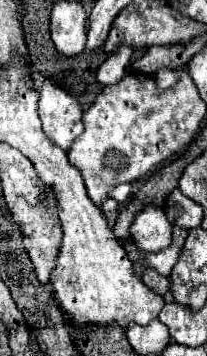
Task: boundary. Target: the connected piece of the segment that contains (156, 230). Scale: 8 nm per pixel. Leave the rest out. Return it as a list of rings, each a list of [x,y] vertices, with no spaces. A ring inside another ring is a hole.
[[[144,205],[144,209],[136,215],[136,219],[130,227],[130,235],[146,251],[156,253],[156,251],[162,251],[170,245],[172,223],[168,221],[162,207]]]

